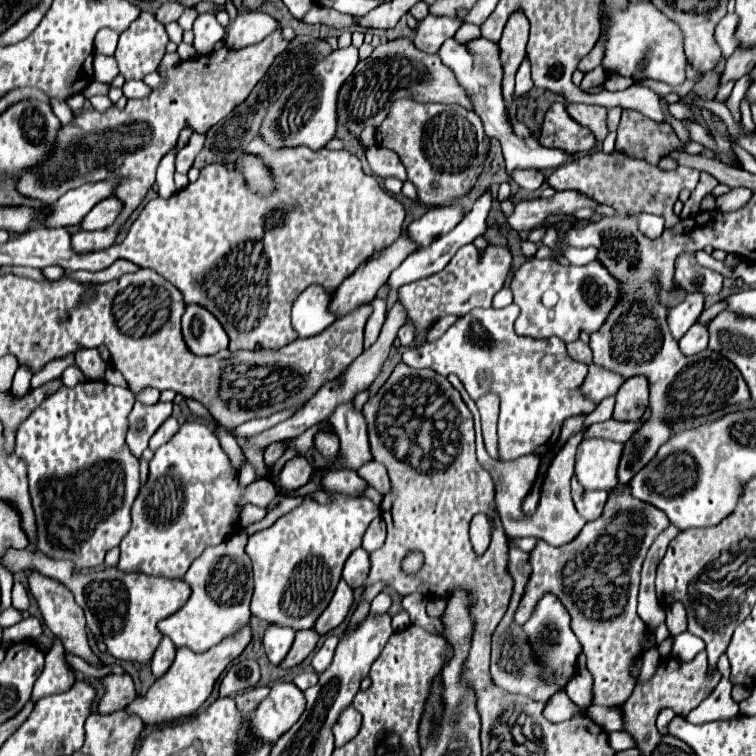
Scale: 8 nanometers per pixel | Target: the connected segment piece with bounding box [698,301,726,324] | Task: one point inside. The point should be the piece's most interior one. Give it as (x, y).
(707, 315)

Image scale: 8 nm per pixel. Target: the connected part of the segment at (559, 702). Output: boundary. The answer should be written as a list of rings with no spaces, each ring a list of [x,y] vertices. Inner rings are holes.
[[[556,692],[544,706],[544,718],[550,722],[564,722],[570,720],[576,714],[584,714],[586,708],[580,708],[578,704],[572,704],[572,700],[568,700],[568,694]]]

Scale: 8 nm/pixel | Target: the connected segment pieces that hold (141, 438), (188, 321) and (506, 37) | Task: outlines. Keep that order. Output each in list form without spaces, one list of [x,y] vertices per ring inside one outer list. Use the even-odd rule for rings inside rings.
[[[136,400],[128,420],[128,436],[126,442],[132,448],[134,456],[142,456],[142,452],[148,448],[150,436],[160,428],[160,424],[172,414],[172,402],[156,402],[152,406],[144,406]]]
[[[198,304],[186,306],[182,316],[182,334],[188,348],[198,356],[210,356],[222,348],[228,348],[228,334],[218,324],[216,316]]]
[[[520,8],[512,14],[512,18],[508,18],[508,24],[504,26],[502,38],[500,38],[500,58],[502,58],[502,66],[504,66],[504,98],[508,104],[514,102],[514,74],[522,62],[522,58],[526,56],[526,42],[528,42],[528,18],[524,16],[524,12],[520,12]]]

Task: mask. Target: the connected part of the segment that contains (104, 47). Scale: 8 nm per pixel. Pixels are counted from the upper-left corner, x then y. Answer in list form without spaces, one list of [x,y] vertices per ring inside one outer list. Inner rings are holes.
[[[100,28],[94,40],[94,52],[107,56],[114,55],[117,47],[119,33],[110,30],[110,28]]]

